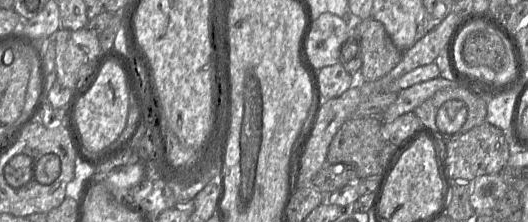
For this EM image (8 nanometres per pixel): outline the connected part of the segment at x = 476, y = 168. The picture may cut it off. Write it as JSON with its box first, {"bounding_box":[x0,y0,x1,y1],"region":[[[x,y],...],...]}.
{"bounding_box":[447,122,511,182],"region":[[[487,122],[447,142],[448,171],[452,181],[472,182],[482,175],[499,174],[507,165],[511,155],[504,133]]]}

